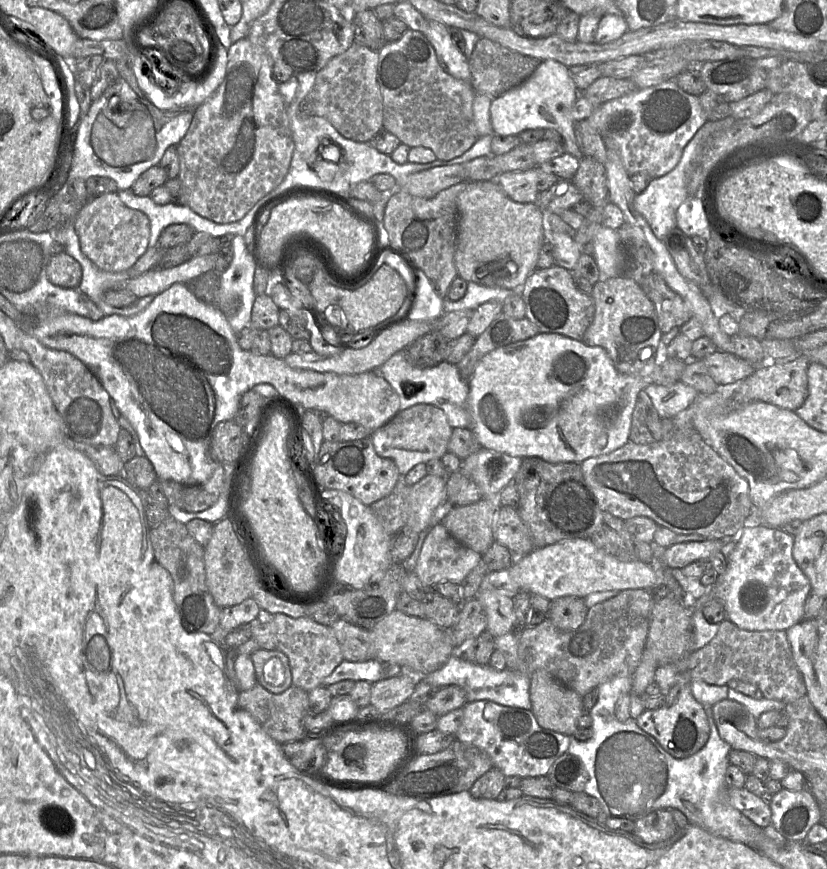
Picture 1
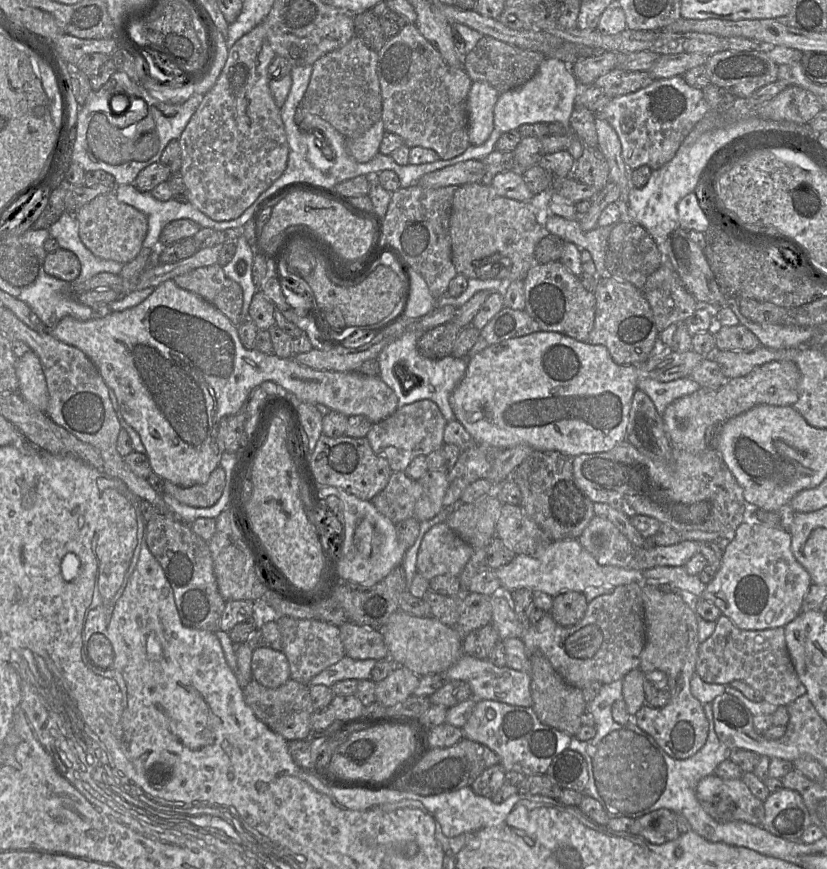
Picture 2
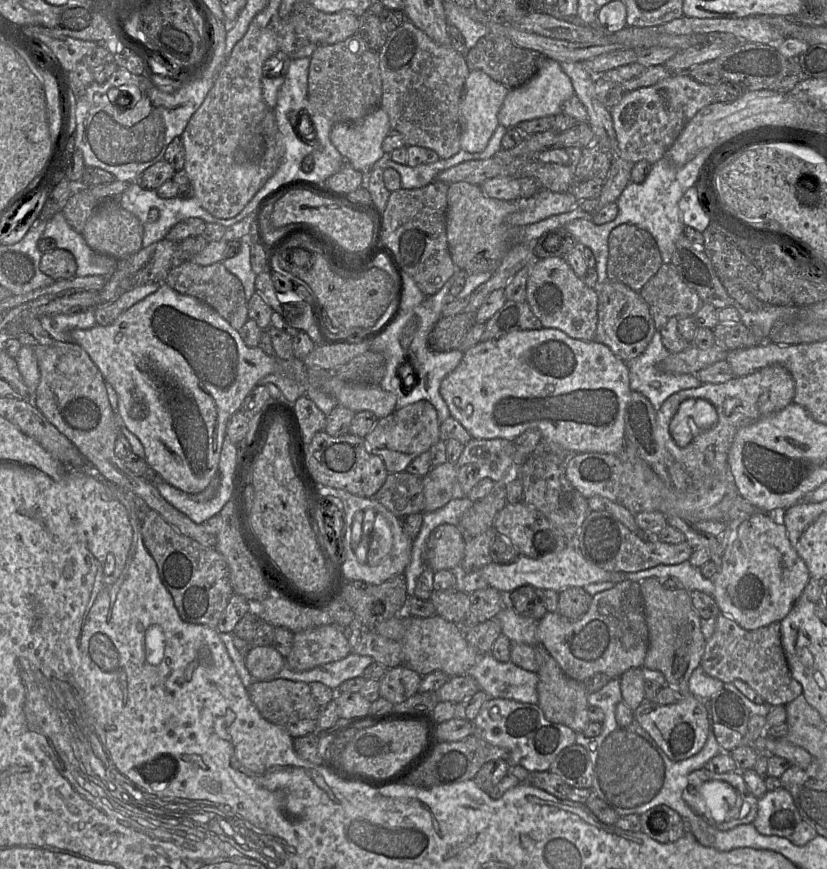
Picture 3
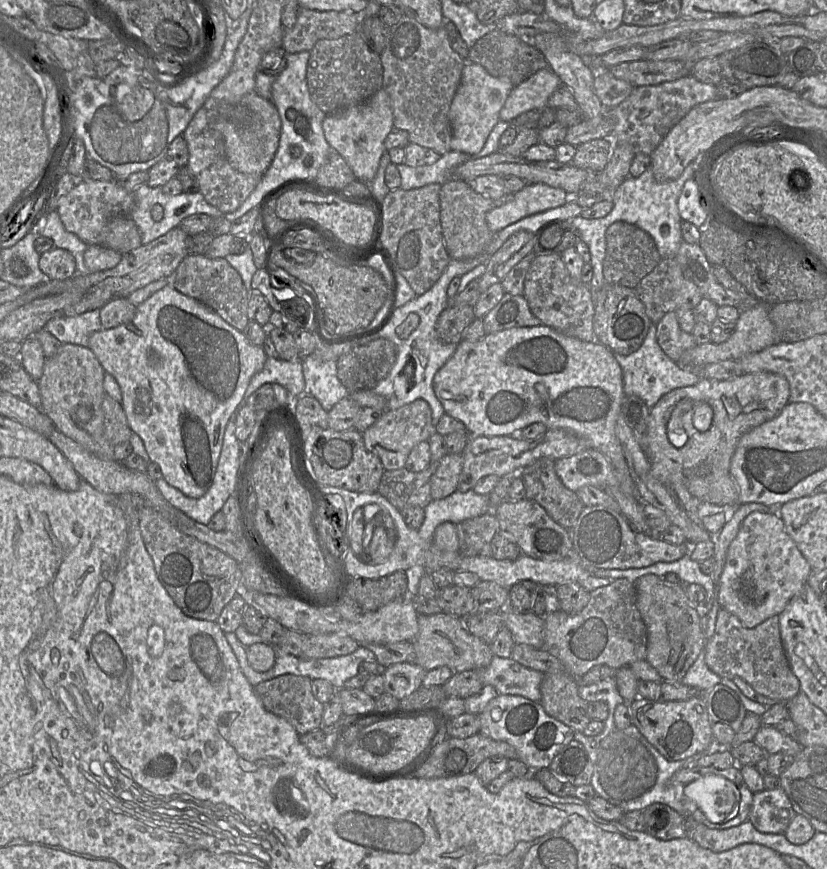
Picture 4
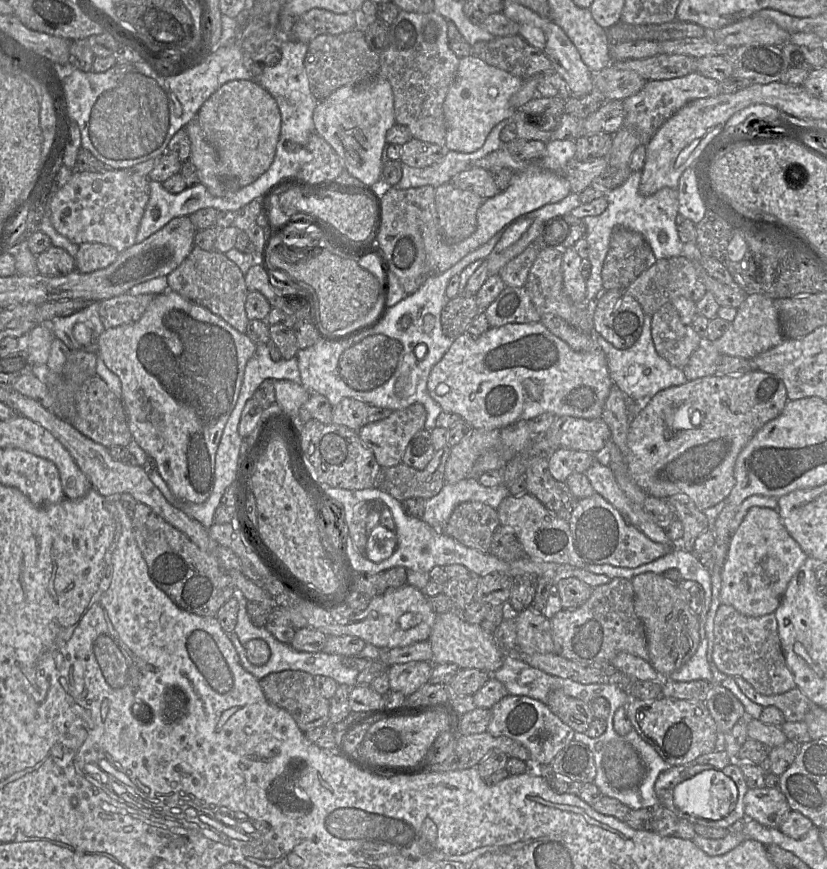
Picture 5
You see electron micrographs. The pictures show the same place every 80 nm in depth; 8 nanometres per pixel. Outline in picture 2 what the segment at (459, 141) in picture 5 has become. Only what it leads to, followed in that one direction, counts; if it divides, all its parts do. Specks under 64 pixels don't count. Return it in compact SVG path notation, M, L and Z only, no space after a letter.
M472 82L467 98L470 145L480 146L494 130L494 107L500 93L487 82Z

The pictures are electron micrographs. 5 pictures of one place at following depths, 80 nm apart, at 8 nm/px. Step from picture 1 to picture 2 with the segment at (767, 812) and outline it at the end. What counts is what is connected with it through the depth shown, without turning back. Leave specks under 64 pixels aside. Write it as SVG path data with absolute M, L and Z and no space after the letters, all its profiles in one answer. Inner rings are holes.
M715 774L703 777L697 784L696 796L703 809L718 822L740 820L761 825L765 811L763 802L755 797L740 779L725 779ZM721 798L729 798L734 809L718 813L715 804Z

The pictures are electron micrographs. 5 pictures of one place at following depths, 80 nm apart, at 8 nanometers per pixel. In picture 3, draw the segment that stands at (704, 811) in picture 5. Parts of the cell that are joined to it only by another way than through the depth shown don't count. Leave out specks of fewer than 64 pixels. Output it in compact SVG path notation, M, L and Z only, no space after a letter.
M709 780L699 788L706 807L716 822L725 822L738 816L742 800L737 791L727 782Z

